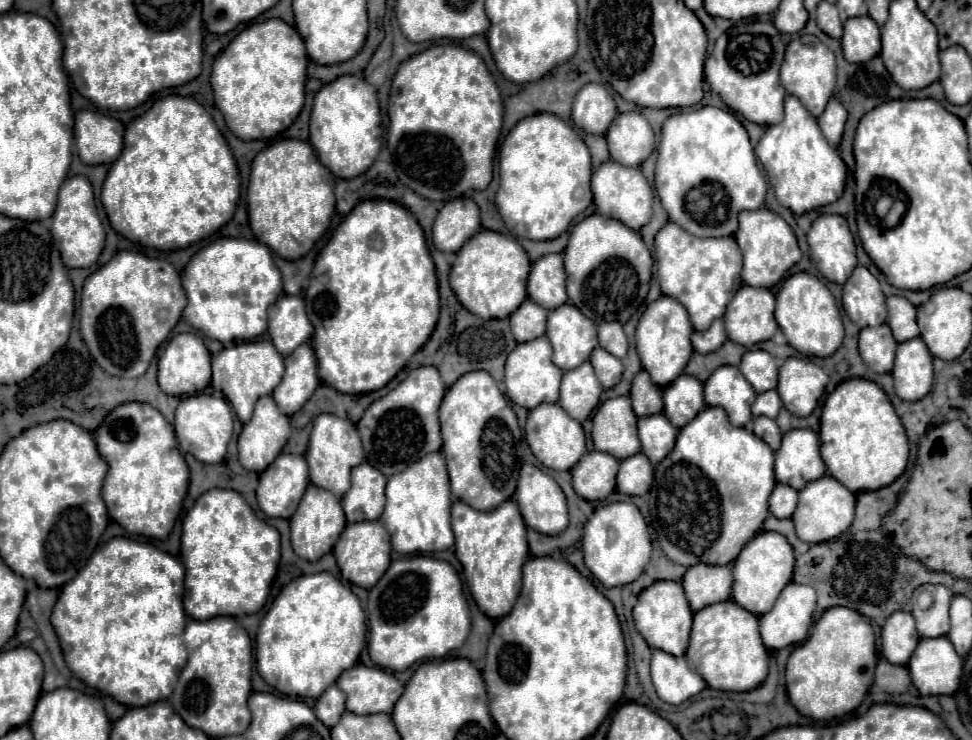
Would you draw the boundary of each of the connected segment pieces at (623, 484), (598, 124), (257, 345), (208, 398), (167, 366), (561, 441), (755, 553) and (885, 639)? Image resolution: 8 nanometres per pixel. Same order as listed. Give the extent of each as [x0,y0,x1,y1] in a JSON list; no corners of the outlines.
[[617,453,653,495],[573,83,617,135],[213,341,283,423],[175,395,233,463],[159,333,211,395],[525,403,585,471],[731,531,795,615],[881,611,919,665]]

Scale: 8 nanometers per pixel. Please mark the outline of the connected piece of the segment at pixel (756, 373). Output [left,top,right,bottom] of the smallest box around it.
[739,349,777,393]

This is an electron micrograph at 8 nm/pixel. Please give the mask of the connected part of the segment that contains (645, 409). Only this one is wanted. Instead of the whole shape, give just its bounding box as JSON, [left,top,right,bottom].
[629,371,663,417]

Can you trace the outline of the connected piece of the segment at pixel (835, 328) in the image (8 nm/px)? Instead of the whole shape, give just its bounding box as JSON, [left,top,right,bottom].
[775,273,843,357]

